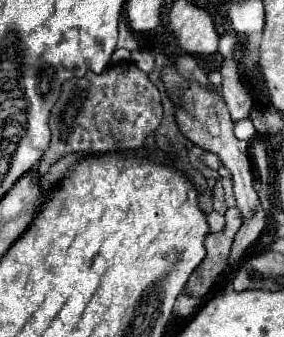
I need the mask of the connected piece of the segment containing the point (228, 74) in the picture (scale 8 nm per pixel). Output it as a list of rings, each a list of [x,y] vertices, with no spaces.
[[[224,60],[222,62],[222,96],[230,108],[230,116],[234,122],[248,118],[248,112],[252,108],[252,98],[238,80],[236,74],[236,62],[234,60]]]

